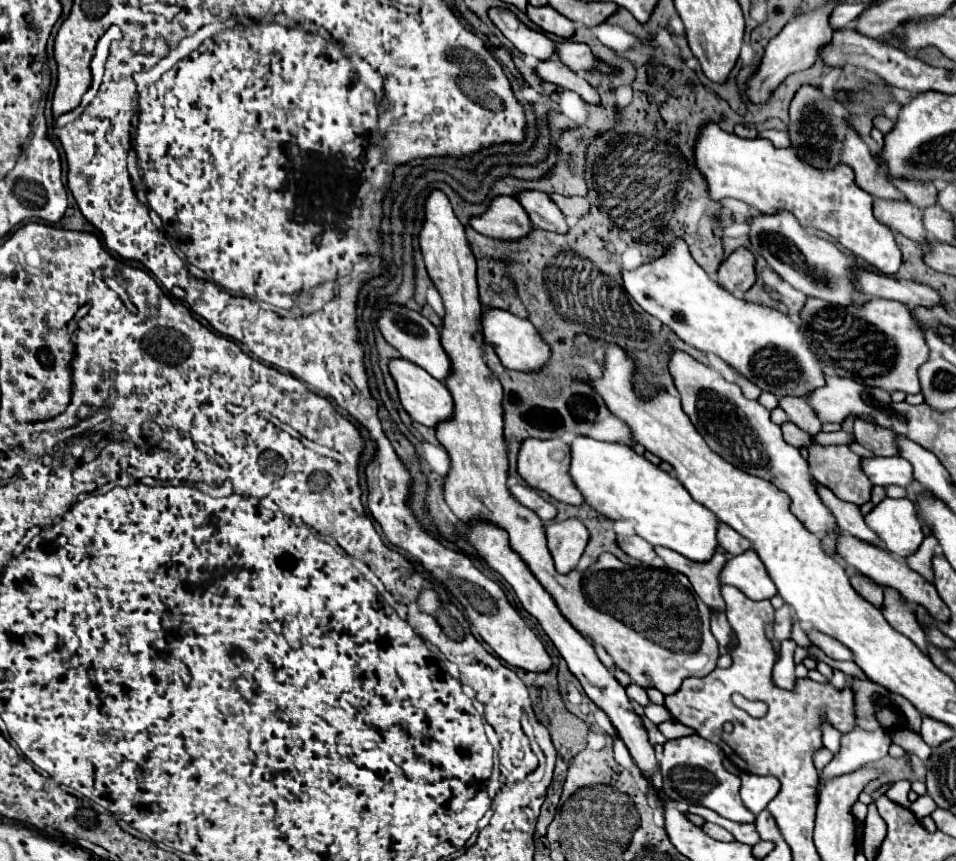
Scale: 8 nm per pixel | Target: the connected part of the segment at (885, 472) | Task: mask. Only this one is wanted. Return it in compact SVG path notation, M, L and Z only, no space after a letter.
M901 456L893 458L865 458L863 470L867 478L877 486L909 486L913 478L913 466Z

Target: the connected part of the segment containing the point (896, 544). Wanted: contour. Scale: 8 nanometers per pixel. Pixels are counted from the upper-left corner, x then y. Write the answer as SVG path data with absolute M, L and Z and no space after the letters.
M885 498L865 516L865 522L897 558L915 554L925 538L917 510L907 498Z

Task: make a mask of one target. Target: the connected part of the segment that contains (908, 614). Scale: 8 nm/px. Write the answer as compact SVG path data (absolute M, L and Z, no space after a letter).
M885 590L885 602L881 606L881 612L883 612L885 620L897 632L901 632L907 638L911 638L923 652L927 650L927 638L925 638L923 630L919 628L913 610L903 598L899 598L899 594L895 594L893 590Z

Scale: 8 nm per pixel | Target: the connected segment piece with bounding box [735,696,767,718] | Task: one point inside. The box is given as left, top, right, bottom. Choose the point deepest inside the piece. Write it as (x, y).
(756, 709)

